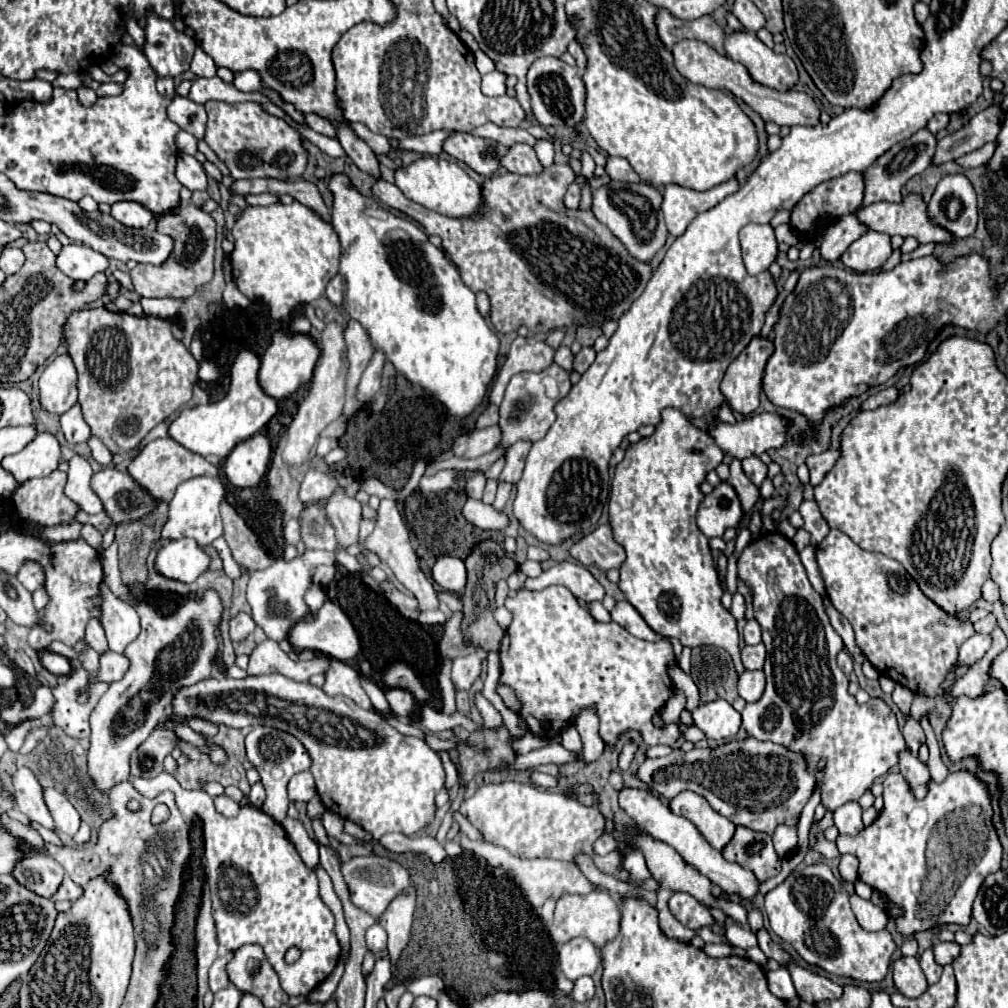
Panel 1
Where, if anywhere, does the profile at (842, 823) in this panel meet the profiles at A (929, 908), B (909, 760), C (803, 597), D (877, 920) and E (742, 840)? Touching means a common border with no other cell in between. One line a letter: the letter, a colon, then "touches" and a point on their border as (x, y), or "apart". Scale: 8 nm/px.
A: touches (850, 835)
B: apart
C: touches (845, 804)
D: apart
E: apart

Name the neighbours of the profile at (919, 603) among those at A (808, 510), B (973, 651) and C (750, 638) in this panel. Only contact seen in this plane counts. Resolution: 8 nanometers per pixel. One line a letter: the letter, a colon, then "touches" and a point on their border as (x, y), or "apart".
A: touches (823, 538)
B: touches (959, 650)
C: apart

